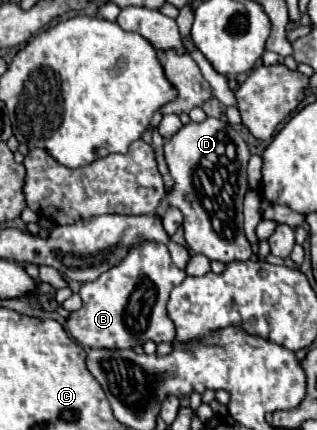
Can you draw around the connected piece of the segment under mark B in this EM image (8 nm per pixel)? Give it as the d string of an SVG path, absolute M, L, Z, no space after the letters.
M142 239L138 245L130 247L118 265L80 287L84 305L70 315L66 331L80 345L90 349L132 349L138 341L148 339L156 343L172 343L176 327L166 311L166 303L170 291L180 285L184 277L186 273L172 263L166 245Z

